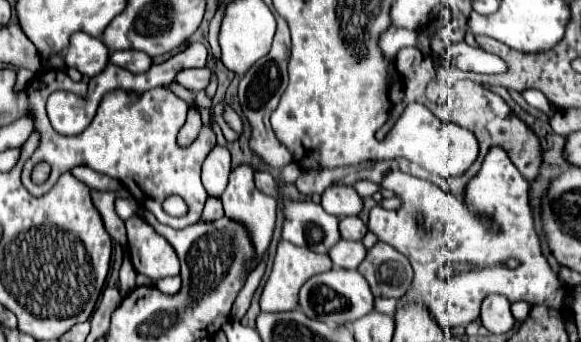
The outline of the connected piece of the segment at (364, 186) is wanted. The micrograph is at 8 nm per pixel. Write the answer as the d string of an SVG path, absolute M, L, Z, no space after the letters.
M361 180L361 182L357 182L353 188L357 190L357 194L359 194L361 198L373 196L375 192L379 192L379 190L381 190L381 186L379 186L379 184L375 184L375 182L369 182L369 180Z

